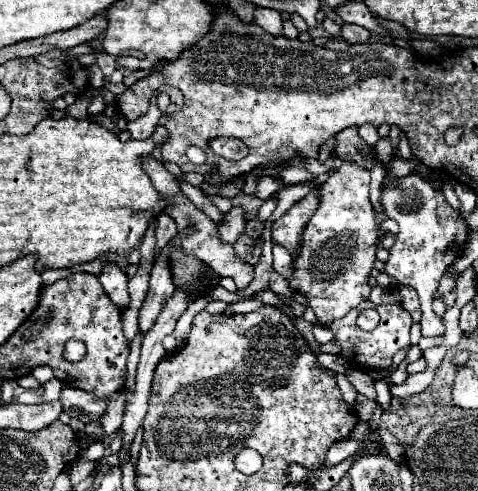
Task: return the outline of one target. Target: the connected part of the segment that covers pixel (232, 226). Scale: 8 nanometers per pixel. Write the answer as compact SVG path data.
M233 207L227 215L223 215L223 223L217 225L223 243L235 243L237 237L245 231L245 213L241 207Z

